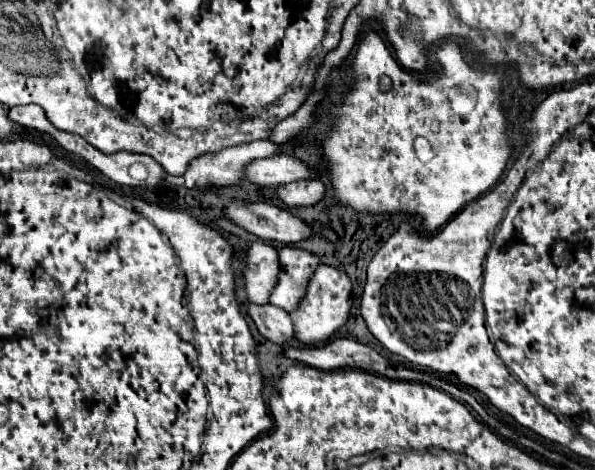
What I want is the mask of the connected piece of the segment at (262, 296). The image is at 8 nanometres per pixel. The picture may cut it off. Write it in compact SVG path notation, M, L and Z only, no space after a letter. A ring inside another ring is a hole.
M253 243L247 251L243 279L249 301L261 305L269 303L269 293L277 281L279 259L277 249L265 243Z

